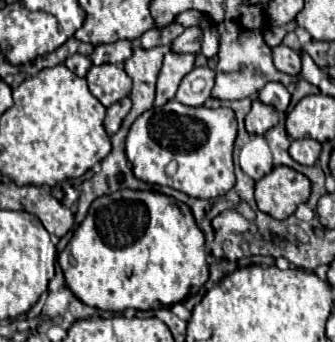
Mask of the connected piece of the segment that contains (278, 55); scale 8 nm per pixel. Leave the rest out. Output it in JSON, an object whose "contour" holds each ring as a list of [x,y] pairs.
{"contour":[[[279,44],[273,48],[273,62],[279,72],[285,72],[289,76],[301,74],[301,56],[299,52],[287,48],[285,44]]]}

